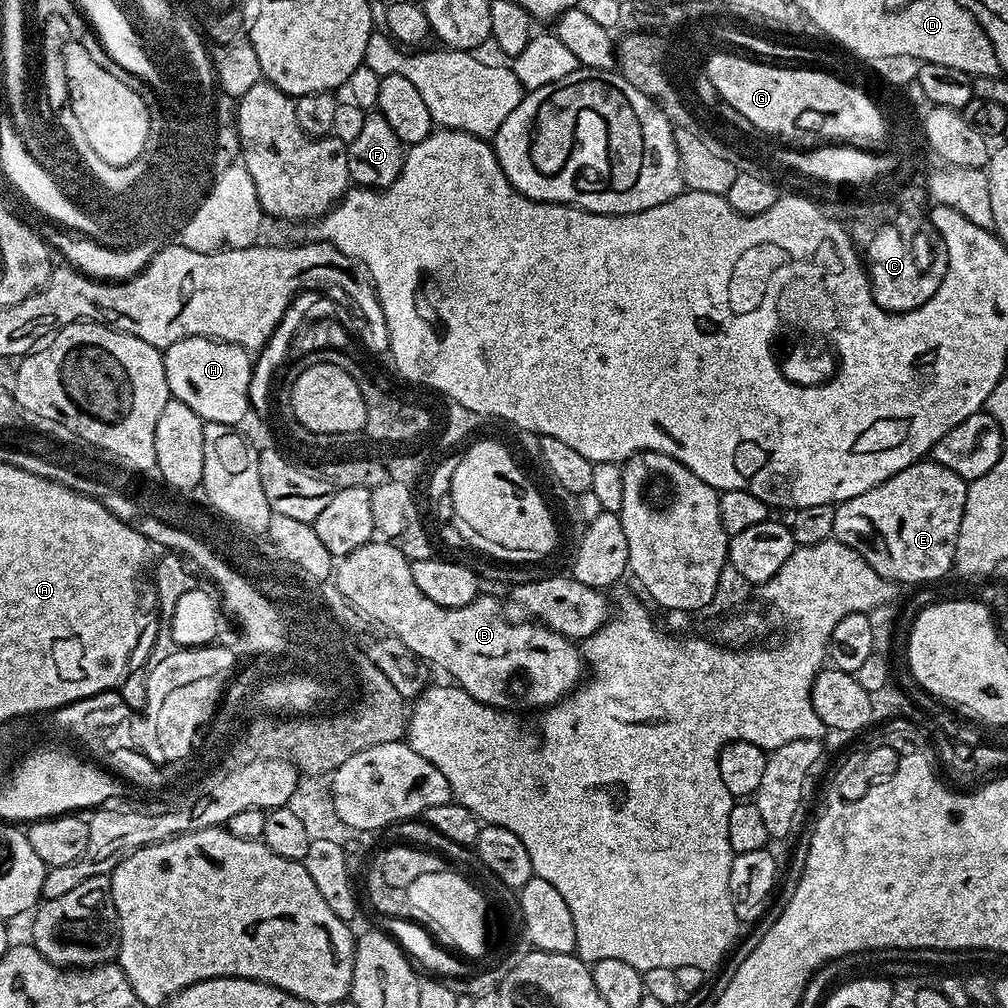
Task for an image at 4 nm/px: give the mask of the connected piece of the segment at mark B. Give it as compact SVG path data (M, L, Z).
M392 542L376 543L366 543L347 553L343 557L345 560L341 564L339 561L335 569L334 583L360 613L400 638L421 661L433 660L442 671L449 672L456 679L453 681L475 700L497 710L543 710L559 704L565 696L576 691L585 675L586 661L581 649L567 636L528 618L507 620L503 606L487 594L477 596L474 602L461 608L438 606L438 602L430 602L430 598L418 590L411 563L401 554L399 547Z

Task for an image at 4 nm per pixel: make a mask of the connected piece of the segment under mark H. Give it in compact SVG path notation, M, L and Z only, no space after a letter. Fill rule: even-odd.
M191 336L163 349L162 355L171 399L190 406L201 420L236 426L244 415L249 415L248 387L254 363L249 349L205 336Z

